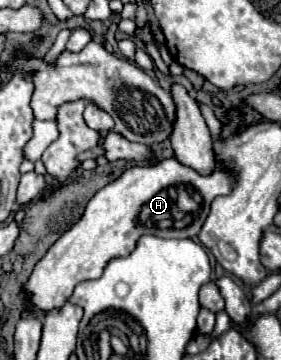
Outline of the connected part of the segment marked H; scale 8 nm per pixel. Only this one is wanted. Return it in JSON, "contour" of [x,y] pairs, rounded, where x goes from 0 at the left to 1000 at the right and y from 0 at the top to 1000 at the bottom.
{"contour":[[[623,439],[445,472],[409,506],[359,522],[317,556],[288,611],[267,617],[132,728],[89,789],[89,811],[110,817],[103,850],[132,867],[174,867],[224,850],[281,783],[352,772],[381,728],[466,706],[509,650],[573,661],[694,661],[737,606],[758,550],[815,539],[829,517],[829,483],[794,472],[779,456],[744,489],[701,483]]]}

